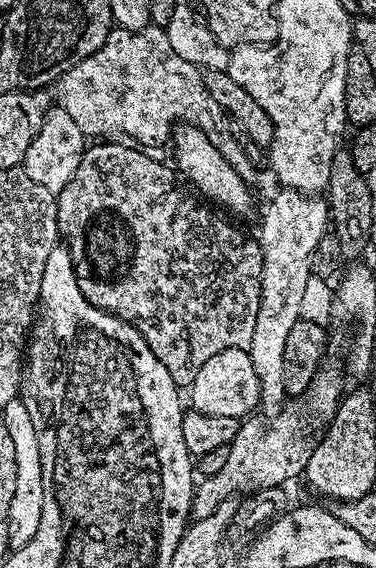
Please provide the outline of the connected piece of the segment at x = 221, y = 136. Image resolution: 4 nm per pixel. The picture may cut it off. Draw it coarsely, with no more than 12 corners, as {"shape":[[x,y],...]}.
{"shape":[[117,27],[54,85],[85,137],[167,145],[177,122],[239,153],[163,28]]}

